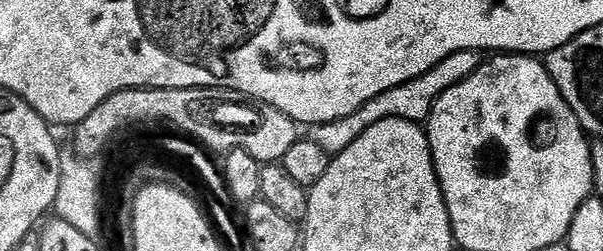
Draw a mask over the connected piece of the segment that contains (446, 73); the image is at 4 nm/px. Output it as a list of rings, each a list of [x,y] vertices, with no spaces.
[[[474,49],[449,53],[444,61],[437,63],[437,67],[433,67],[425,75],[404,85],[393,87],[393,91],[385,91],[381,95],[377,95],[377,99],[369,99],[369,103],[365,103],[365,107],[353,111],[353,115],[342,117],[333,123],[310,126],[309,140],[317,143],[317,147],[323,148],[325,152],[334,155],[345,151],[345,147],[349,147],[349,143],[353,143],[357,139],[357,135],[369,131],[369,127],[373,127],[373,123],[381,123],[381,119],[396,117],[416,123],[426,122],[427,117],[433,111],[433,103],[437,103],[437,99],[441,95],[445,95],[445,91],[449,91],[449,87],[457,87],[457,83],[461,83],[461,79],[469,79],[469,75],[473,75],[473,71],[477,71],[480,64],[480,54]]]

